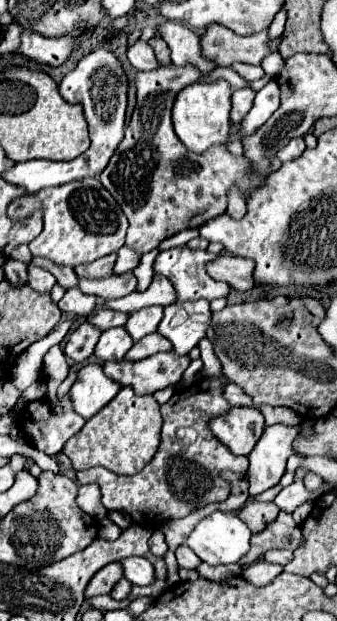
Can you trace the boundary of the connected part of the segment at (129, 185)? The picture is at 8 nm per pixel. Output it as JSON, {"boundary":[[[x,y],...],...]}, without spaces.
{"boundary":[[[167,65],[155,71],[147,73],[137,73],[135,75],[135,85],[137,85],[137,105],[131,117],[131,123],[125,129],[125,139],[121,141],[119,149],[111,157],[109,165],[105,171],[99,175],[101,183],[107,187],[107,191],[115,197],[115,201],[121,205],[125,217],[129,219],[129,231],[127,231],[127,241],[125,245],[133,249],[139,257],[155,249],[163,239],[191,227],[201,227],[209,219],[225,213],[227,209],[227,189],[231,185],[241,185],[241,189],[249,195],[251,189],[259,187],[265,177],[253,177],[247,175],[249,163],[243,157],[233,157],[225,145],[217,147],[215,151],[207,153],[191,153],[183,149],[183,143],[175,137],[175,131],[171,129],[171,105],[175,103],[175,97],[179,95],[181,89],[187,85],[195,83],[199,79],[199,71],[191,65],[185,67],[175,67]]]}

